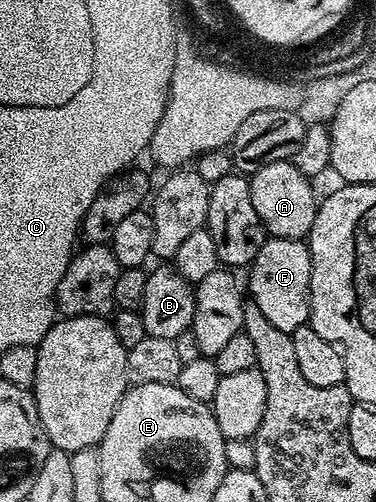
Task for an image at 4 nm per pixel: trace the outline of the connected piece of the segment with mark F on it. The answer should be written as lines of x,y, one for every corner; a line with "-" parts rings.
269,237
265,239
251,265
256,268
256,272
248,272
249,295
252,302
260,300
257,306
262,310
262,314
266,315
266,318
270,316
306,316
304,315
304,292
309,292
312,259
309,256
308,245
305,241

